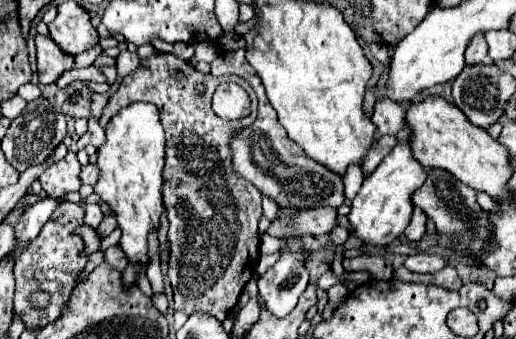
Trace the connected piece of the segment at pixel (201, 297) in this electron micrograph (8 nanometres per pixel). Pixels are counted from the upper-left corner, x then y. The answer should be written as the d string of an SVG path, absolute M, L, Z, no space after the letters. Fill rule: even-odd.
M157 53L157 55L151 55L147 59L141 59L139 69L135 73L127 75L121 81L119 89L111 93L103 113L99 117L99 125L105 127L109 123L109 119L115 113L119 113L119 109L123 109L135 101L153 103L161 109L161 123L165 127L165 137L167 137L165 173L163 173L163 201L165 201L165 207L169 213L171 253L169 253L167 277L169 277L173 293L175 293L175 305L173 307L175 307L175 311L183 311L187 315L191 315L195 311L213 313L223 321L229 317L233 305L237 305L239 295L241 295L247 279L251 279L253 269L259 261L257 225L259 225L259 219L263 215L261 191L257 191L253 185L245 183L245 179L237 177L237 173L233 173L233 167L229 161L229 137L233 131L247 127L255 121L257 97L255 97L253 89L249 87L249 83L243 81L241 77L227 75L221 79L221 77L213 77L213 75L203 75L203 73L195 71L189 61L181 61L171 53ZM221 81L233 81L249 93L251 115L247 115L243 119L227 121L227 119L221 119L213 111L211 95L215 93L215 89ZM199 83L205 87L203 93L197 93L197 89L195 89L195 85L199 85Z

